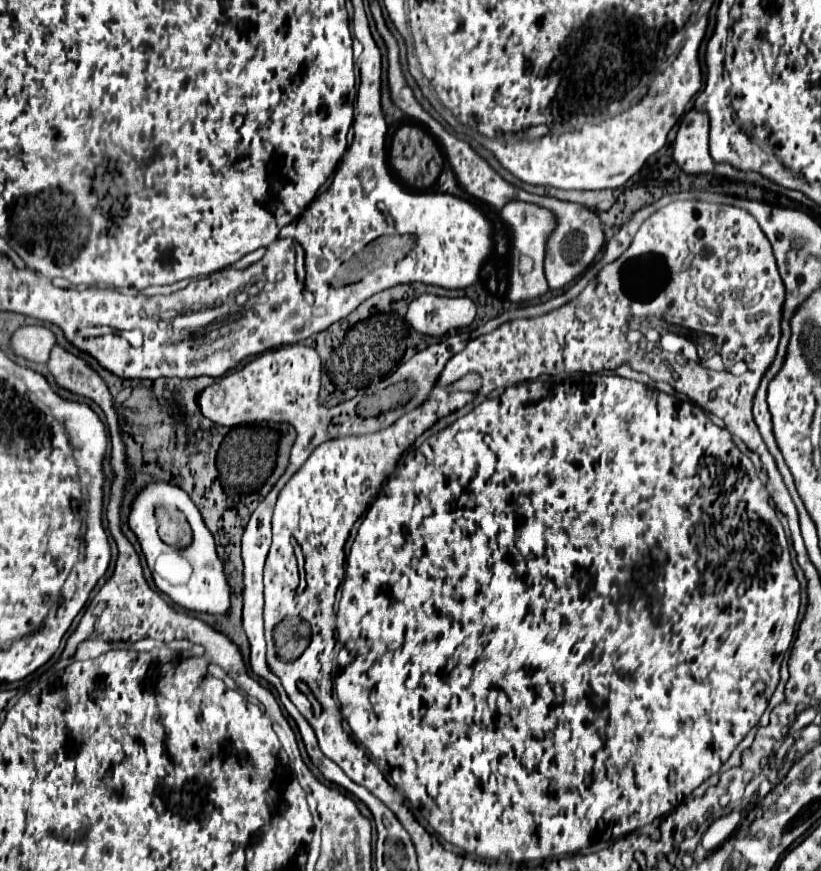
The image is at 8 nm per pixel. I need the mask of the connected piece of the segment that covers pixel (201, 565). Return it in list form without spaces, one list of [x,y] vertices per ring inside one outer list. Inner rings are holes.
[[[152,483],[148,485],[138,499],[132,505],[128,523],[132,527],[132,531],[136,533],[140,545],[142,545],[142,553],[146,555],[148,567],[152,571],[154,583],[160,591],[164,591],[176,605],[188,609],[188,611],[198,611],[198,613],[210,613],[210,615],[220,615],[226,613],[230,607],[230,595],[232,589],[228,585],[228,577],[224,571],[224,561],[220,559],[218,551],[216,551],[216,541],[214,535],[210,533],[210,529],[206,527],[198,507],[190,501],[190,497],[186,495],[186,491],[182,491],[180,487],[168,485],[168,483]],[[162,485],[164,485],[164,501],[162,501]],[[160,503],[170,503],[176,509],[180,509],[192,531],[194,531],[194,541],[188,549],[174,549],[170,545],[166,545],[160,535],[158,535],[158,523],[156,523],[156,507]]]

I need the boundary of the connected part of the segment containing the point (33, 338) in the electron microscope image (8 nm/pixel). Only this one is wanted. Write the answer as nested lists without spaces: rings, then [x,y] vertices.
[[[44,325],[22,327],[12,335],[14,353],[38,363],[48,361],[54,345],[56,345],[56,335]]]

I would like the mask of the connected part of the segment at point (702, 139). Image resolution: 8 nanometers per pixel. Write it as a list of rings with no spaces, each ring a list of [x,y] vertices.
[[[690,109],[682,121],[674,143],[674,161],[688,175],[712,173],[730,177],[730,165],[716,165],[708,153],[708,115]]]

